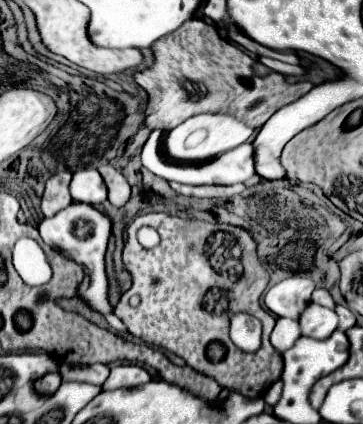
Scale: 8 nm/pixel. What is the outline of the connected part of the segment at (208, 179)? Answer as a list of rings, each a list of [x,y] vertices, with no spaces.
[[[152,131],[148,141],[144,143],[142,163],[154,175],[158,175],[166,181],[178,181],[178,183],[188,183],[188,185],[234,185],[234,183],[244,183],[252,175],[256,175],[250,141],[242,143],[240,147],[236,147],[236,149],[232,149],[232,151],[228,151],[216,159],[204,161],[204,163],[176,163],[176,161],[170,161],[170,159],[160,155],[160,131]]]

